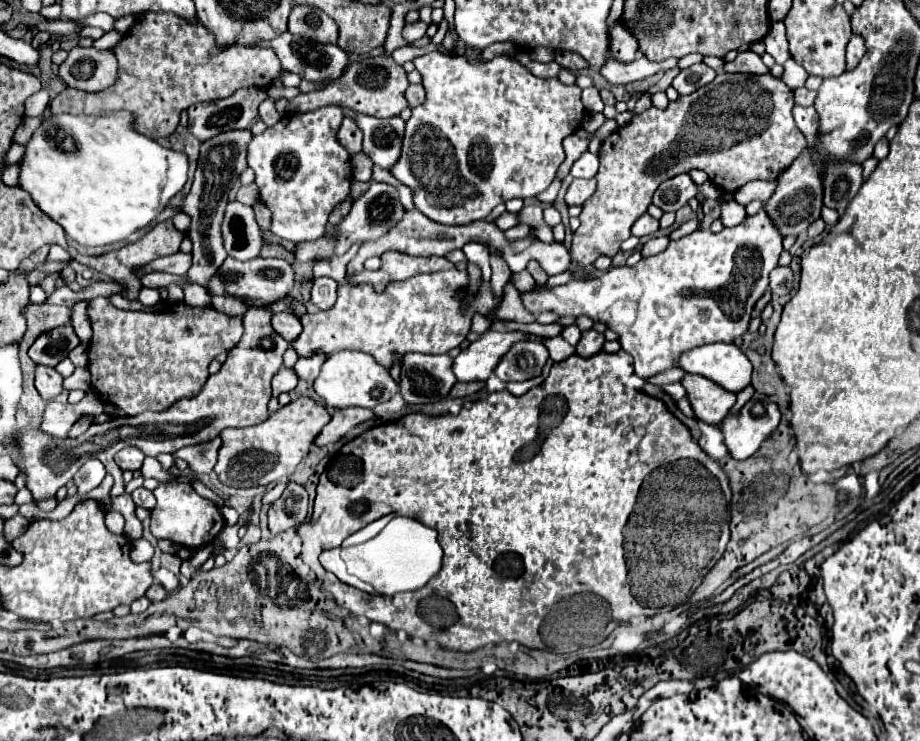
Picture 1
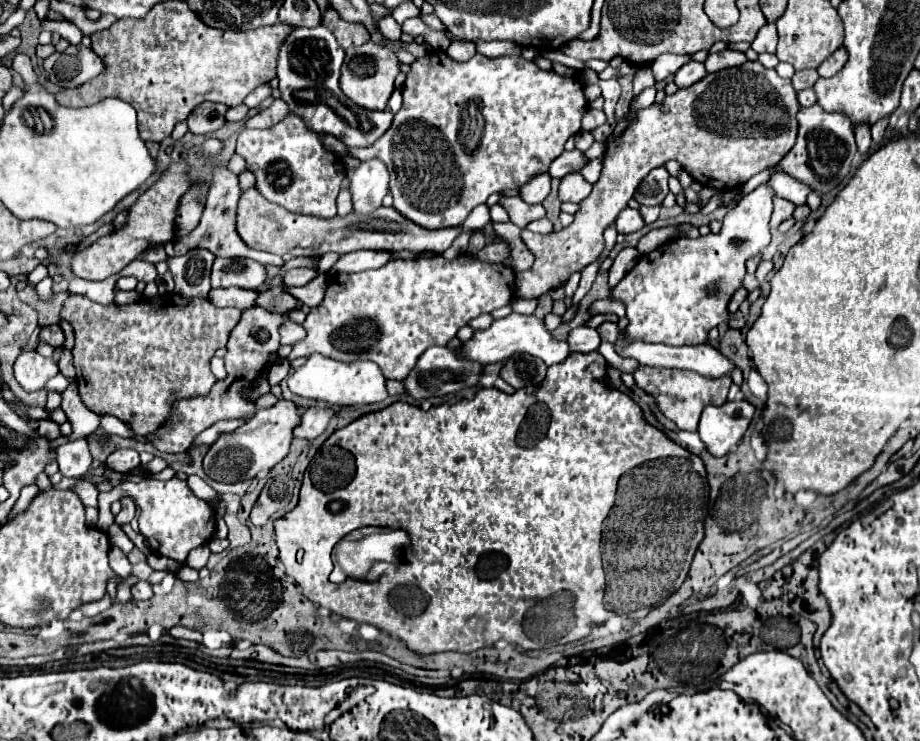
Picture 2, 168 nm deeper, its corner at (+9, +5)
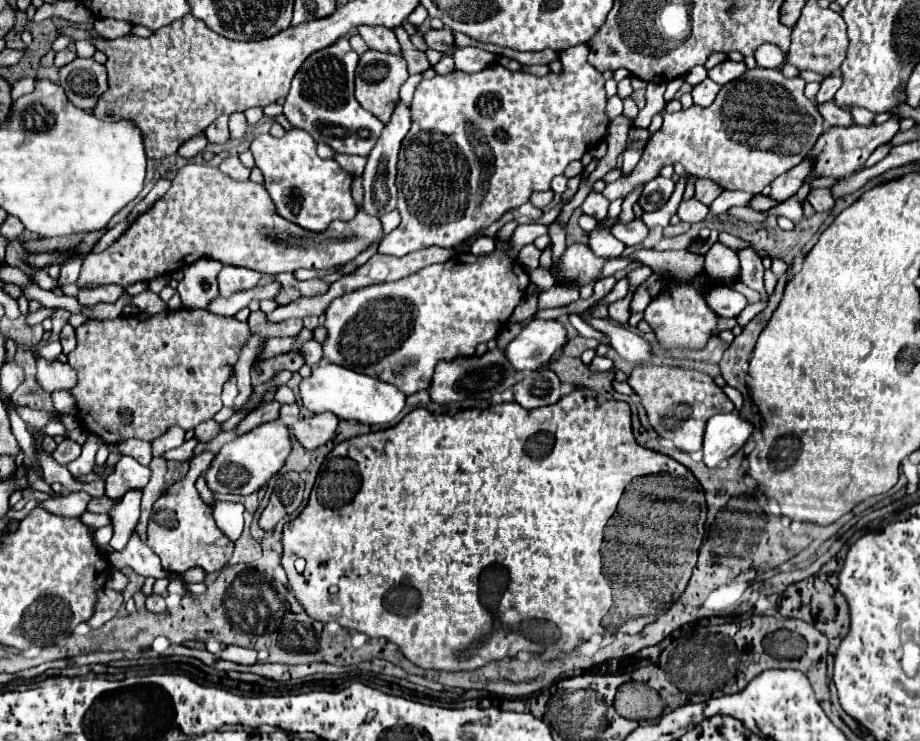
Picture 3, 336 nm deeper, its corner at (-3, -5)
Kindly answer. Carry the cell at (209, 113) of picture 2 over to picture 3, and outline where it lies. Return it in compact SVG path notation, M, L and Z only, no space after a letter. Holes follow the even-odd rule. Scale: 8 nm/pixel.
M219 116L207 130L205 130L205 136L209 142L215 142L215 144L225 144L229 140L229 128L227 128L227 120L229 116Z

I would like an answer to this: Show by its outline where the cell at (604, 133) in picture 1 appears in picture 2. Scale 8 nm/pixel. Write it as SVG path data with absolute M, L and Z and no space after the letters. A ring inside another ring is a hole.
M539 174L519 188L519 198L525 200L527 204L537 204L545 200L545 196L549 194L549 188L551 188L551 178L545 178L545 174Z

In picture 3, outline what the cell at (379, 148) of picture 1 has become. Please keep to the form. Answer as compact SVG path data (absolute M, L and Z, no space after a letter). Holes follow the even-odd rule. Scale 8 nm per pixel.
M345 36L335 44L311 54L293 78L291 90L283 104L283 114L291 122L291 126L309 132L317 142L329 144L335 152L367 156L381 136L385 124L363 110L353 96L357 60L359 56L351 50Z

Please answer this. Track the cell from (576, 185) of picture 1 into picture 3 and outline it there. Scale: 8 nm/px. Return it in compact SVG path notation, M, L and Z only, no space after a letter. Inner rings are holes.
M591 192L591 194L585 198L585 202L581 204L581 208L583 208L585 214L589 214L589 216L593 216L593 218L597 218L597 220L603 220L603 218L607 216L609 202L607 202L607 198L605 198L603 194Z

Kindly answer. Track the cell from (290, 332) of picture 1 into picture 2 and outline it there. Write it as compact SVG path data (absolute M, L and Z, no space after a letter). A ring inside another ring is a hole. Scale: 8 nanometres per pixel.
M287 320L281 328L279 328L279 332L281 332L281 344L295 344L295 342L299 342L299 340L303 340L305 338L305 328L301 326L301 324L295 324L295 322L291 322L291 320Z

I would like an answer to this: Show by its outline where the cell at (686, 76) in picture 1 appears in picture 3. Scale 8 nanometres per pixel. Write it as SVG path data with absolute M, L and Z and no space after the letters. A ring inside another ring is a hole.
M705 78L701 84L697 84L693 88L691 96L693 96L693 102L697 106L709 106L709 104L713 104L713 100L715 100L715 96L717 96L719 90L721 90L719 84L715 84L711 78Z

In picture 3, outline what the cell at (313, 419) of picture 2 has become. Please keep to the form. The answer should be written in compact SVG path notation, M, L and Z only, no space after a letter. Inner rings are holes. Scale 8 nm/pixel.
M323 412L295 422L293 434L307 450L315 450L333 438L337 424L339 424L339 418L335 414Z

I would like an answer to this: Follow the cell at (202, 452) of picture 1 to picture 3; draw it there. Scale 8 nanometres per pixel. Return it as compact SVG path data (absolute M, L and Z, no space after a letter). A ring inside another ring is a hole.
M271 402L271 404L265 404L265 406L257 406L255 410L251 410L235 428L237 436L243 436L247 432L251 432L253 428L265 424L265 422L271 422L271 420L277 420L279 418L279 408L281 404L279 402Z

